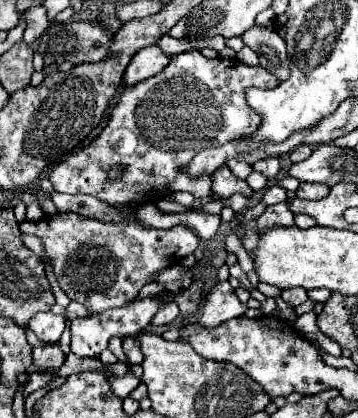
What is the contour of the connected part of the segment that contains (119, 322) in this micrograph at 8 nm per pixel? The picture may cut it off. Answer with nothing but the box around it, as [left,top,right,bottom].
[69,297,159,357]

